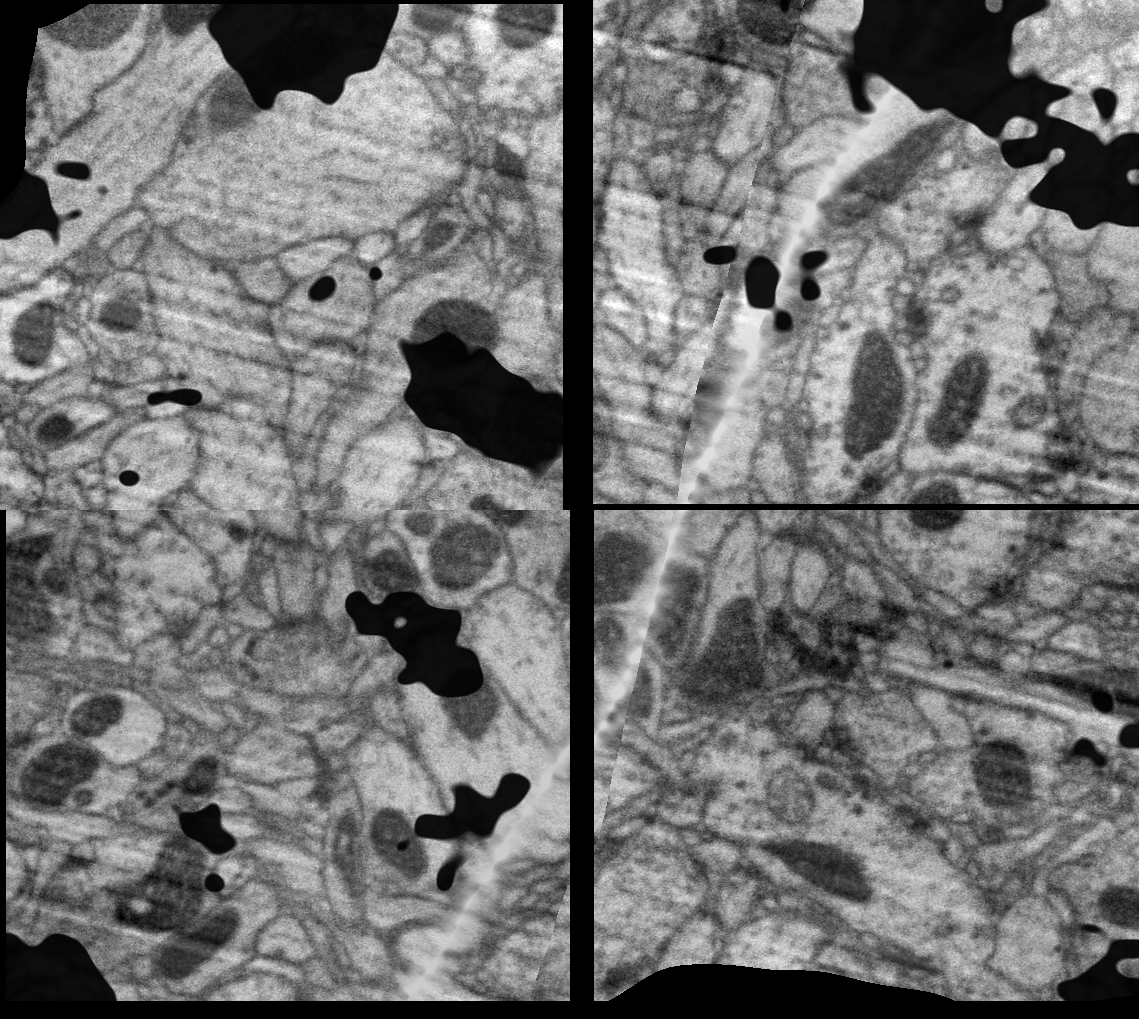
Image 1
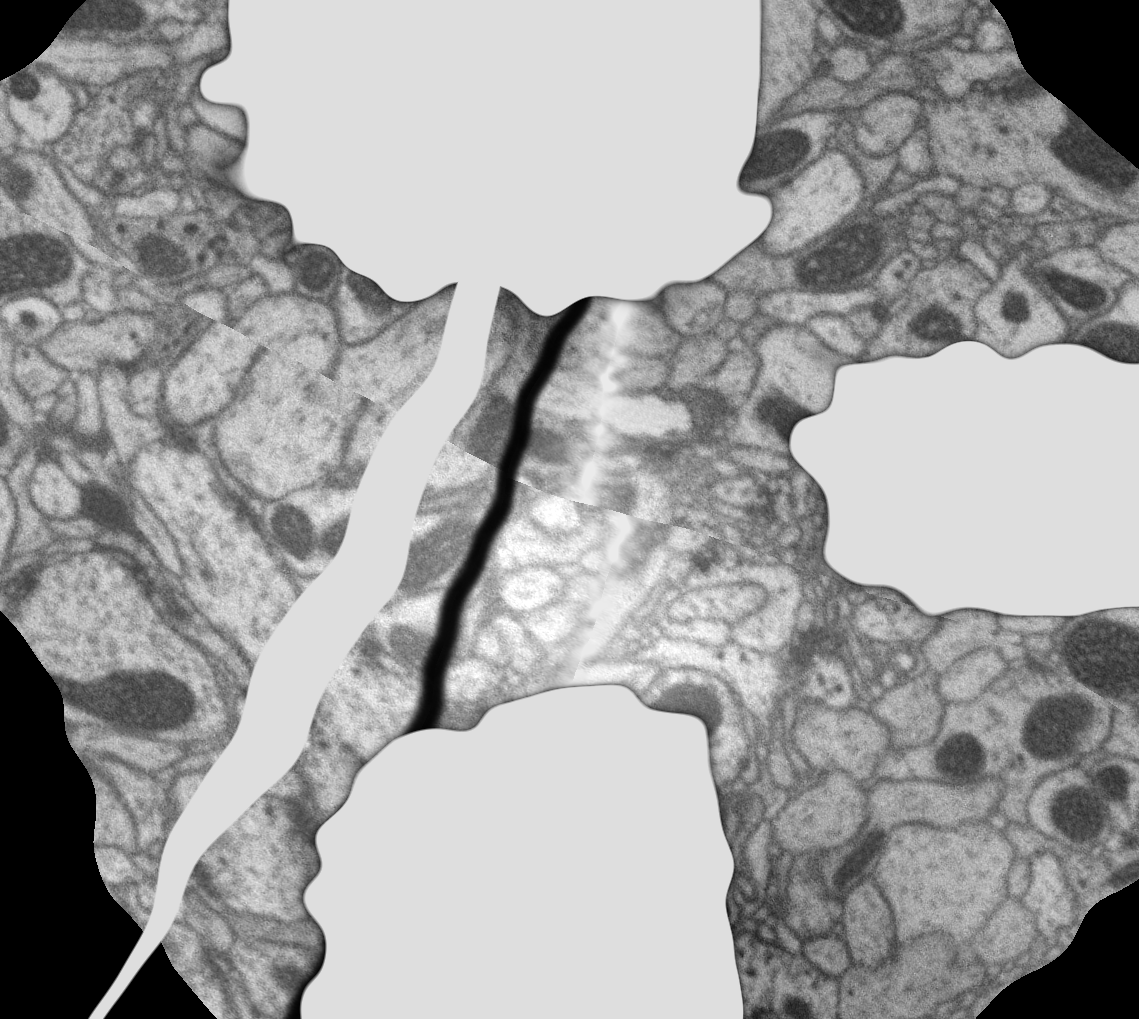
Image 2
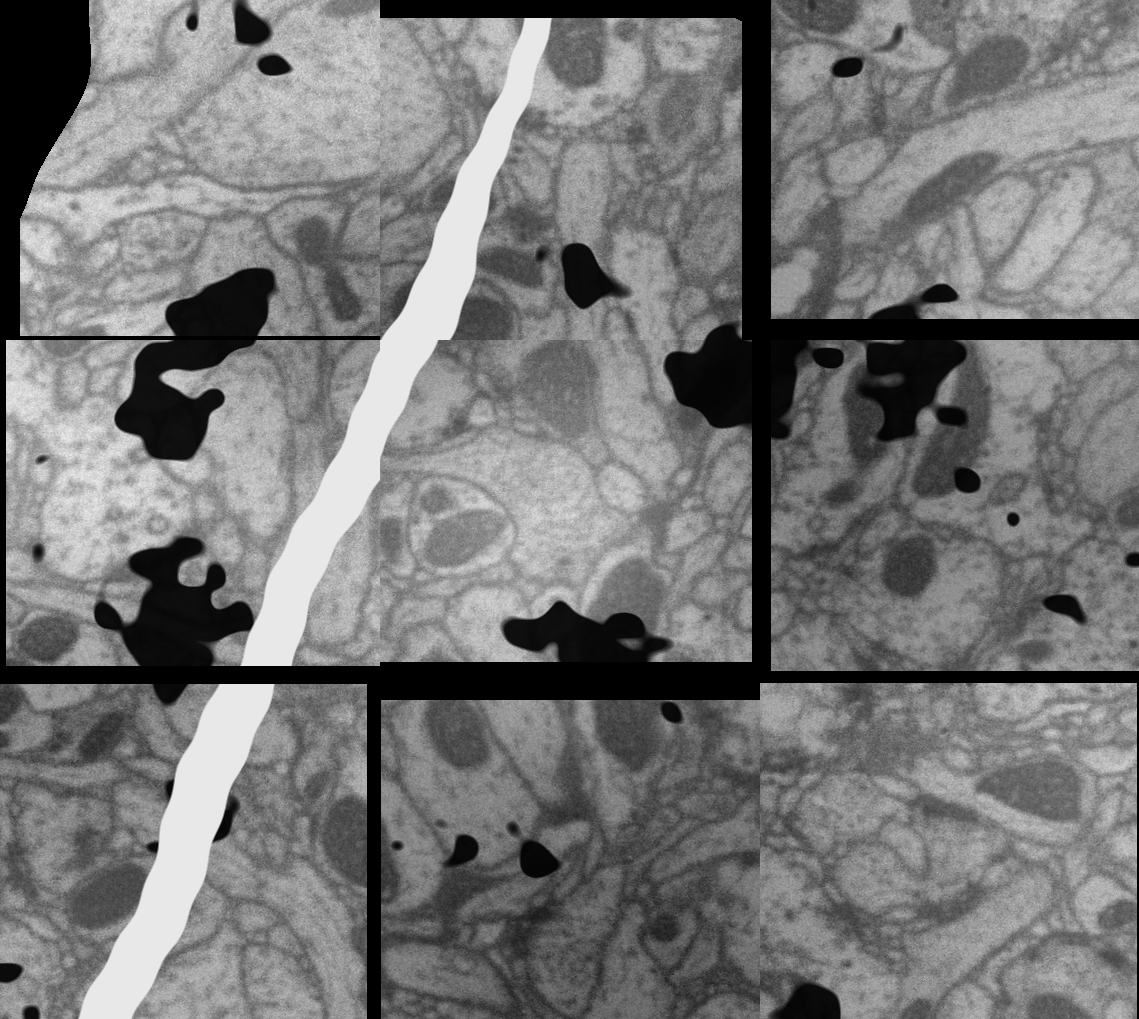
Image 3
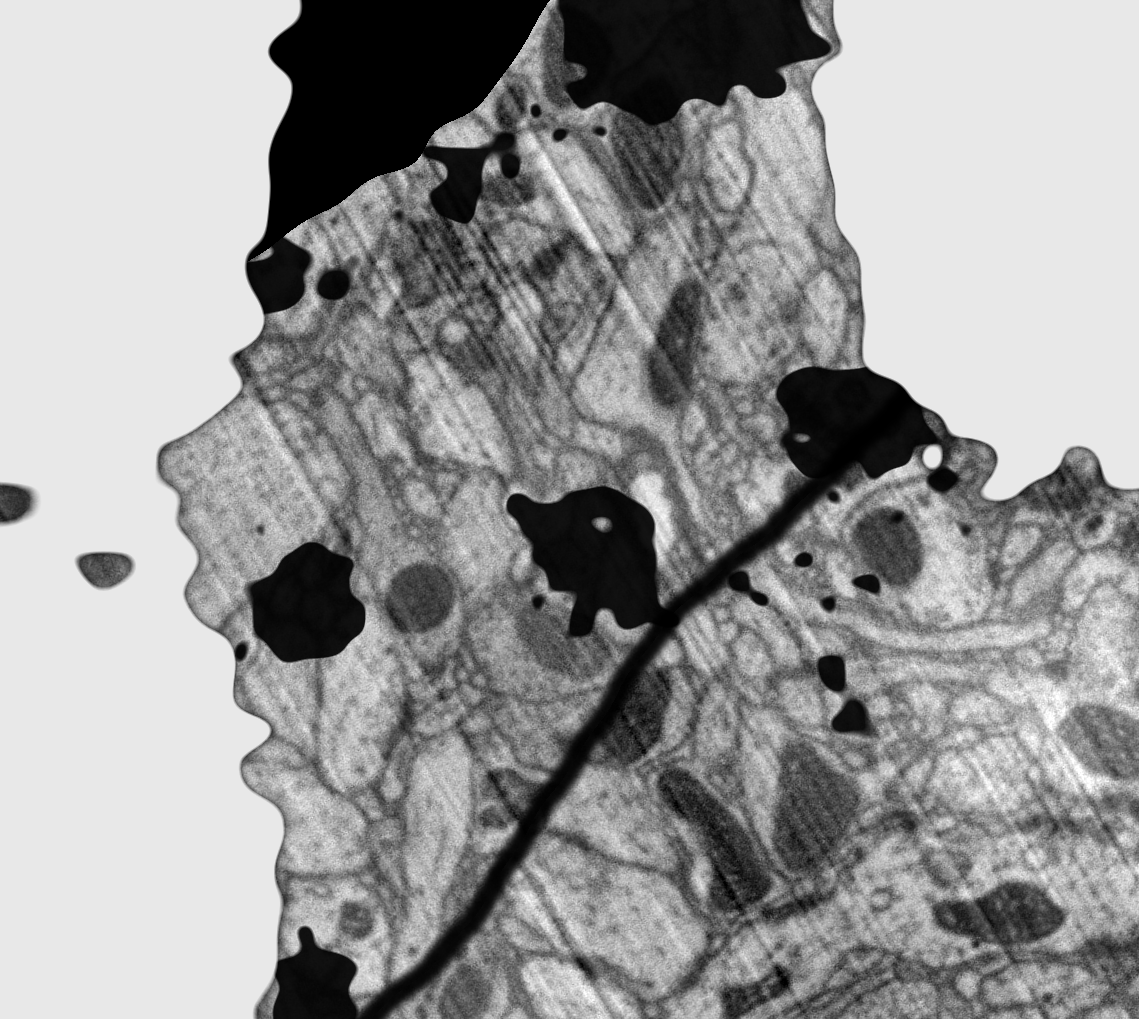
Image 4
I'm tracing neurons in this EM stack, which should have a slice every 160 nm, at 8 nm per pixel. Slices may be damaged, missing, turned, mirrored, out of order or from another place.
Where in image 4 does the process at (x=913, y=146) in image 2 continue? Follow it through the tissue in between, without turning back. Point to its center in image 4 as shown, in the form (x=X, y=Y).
(x=386, y=283)

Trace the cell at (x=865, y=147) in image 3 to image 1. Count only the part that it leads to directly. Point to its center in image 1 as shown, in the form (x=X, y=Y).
(x=819, y=142)

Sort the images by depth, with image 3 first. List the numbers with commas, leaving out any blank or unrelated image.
3, 1, 4, 2

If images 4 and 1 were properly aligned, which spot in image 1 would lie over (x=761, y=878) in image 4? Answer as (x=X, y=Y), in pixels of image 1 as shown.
(x=638, y=710)

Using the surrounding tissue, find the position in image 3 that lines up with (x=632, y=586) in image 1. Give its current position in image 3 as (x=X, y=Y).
(x=590, y=573)

